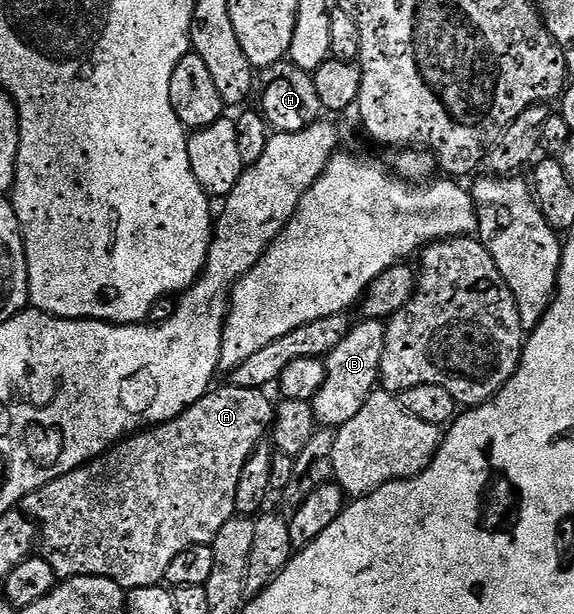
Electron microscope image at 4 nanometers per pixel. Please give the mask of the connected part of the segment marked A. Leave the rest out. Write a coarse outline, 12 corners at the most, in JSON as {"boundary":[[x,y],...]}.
{"boundary":[[262,389],[174,419],[26,495],[57,578],[125,591],[237,516]]}

